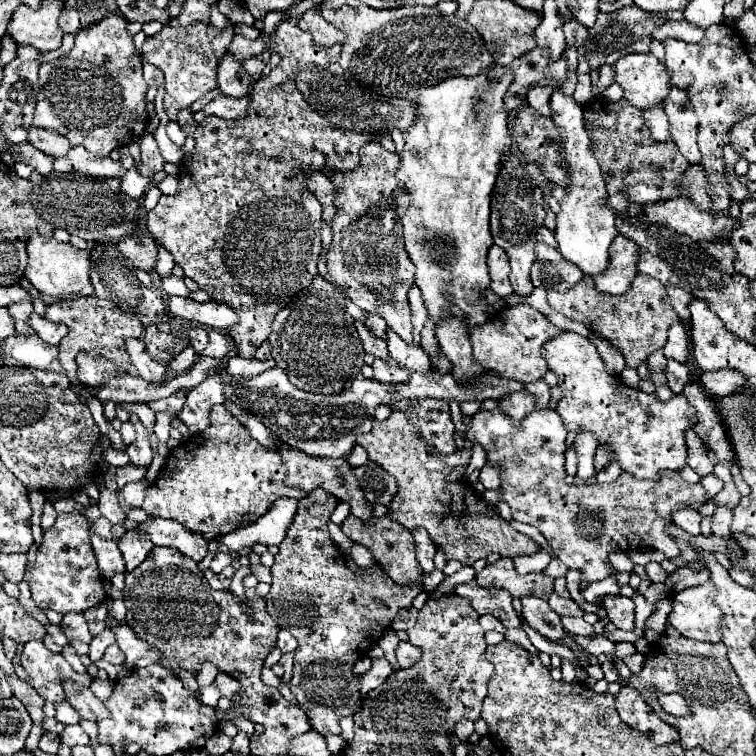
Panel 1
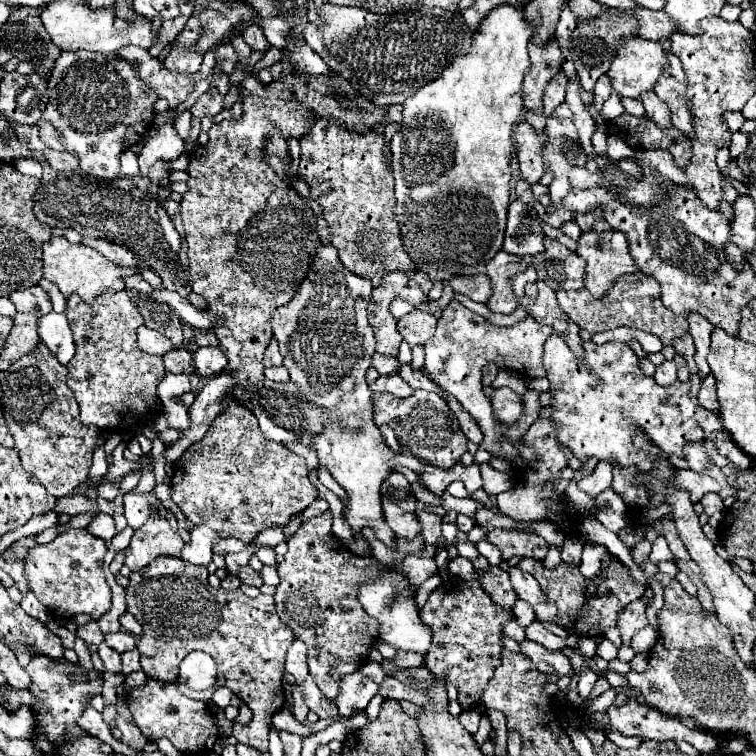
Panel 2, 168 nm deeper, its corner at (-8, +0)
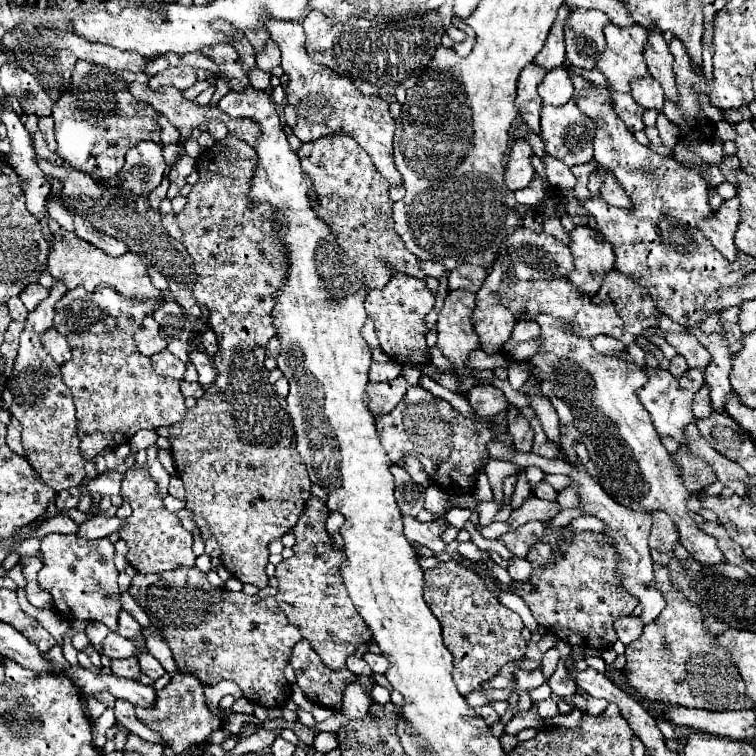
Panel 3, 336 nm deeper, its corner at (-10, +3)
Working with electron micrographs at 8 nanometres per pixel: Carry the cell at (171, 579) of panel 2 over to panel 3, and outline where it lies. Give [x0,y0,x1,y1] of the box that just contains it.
[128,569,302,707]

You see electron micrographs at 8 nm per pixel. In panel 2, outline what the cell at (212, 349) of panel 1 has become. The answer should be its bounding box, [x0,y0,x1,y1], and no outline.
[194,346,228,376]

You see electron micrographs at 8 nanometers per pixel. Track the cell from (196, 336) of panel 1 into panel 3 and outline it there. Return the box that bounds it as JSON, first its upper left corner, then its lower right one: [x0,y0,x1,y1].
[202,329,218,355]

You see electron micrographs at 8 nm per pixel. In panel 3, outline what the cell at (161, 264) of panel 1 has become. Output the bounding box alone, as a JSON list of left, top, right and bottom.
[168,155,196,199]

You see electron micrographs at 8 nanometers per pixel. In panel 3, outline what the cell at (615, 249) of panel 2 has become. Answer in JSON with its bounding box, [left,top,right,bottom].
[568,227,614,295]

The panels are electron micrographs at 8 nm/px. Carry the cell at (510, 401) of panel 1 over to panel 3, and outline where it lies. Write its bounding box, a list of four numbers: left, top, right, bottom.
[462,385,508,417]

